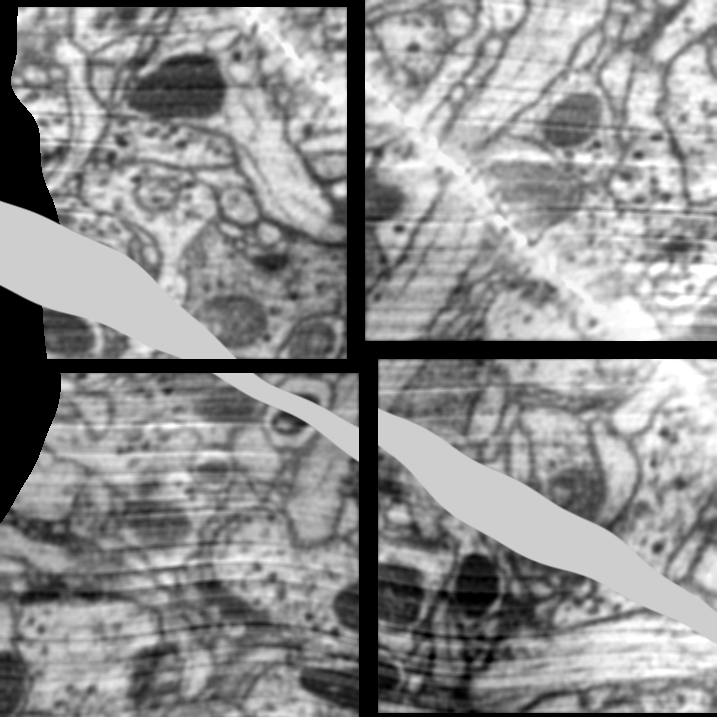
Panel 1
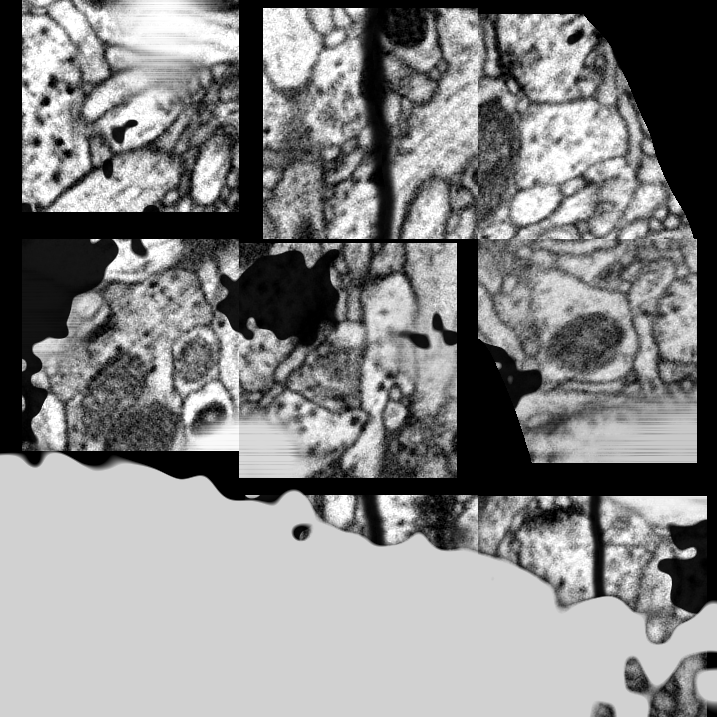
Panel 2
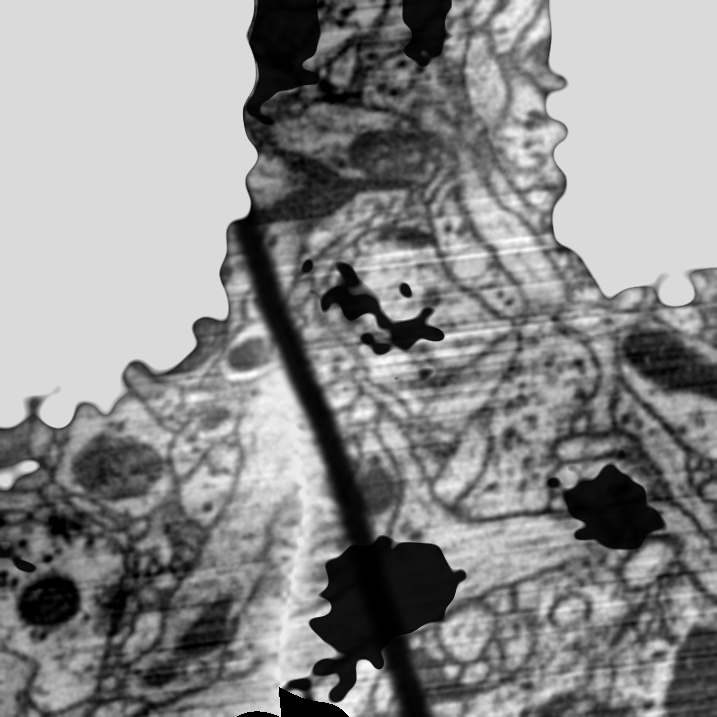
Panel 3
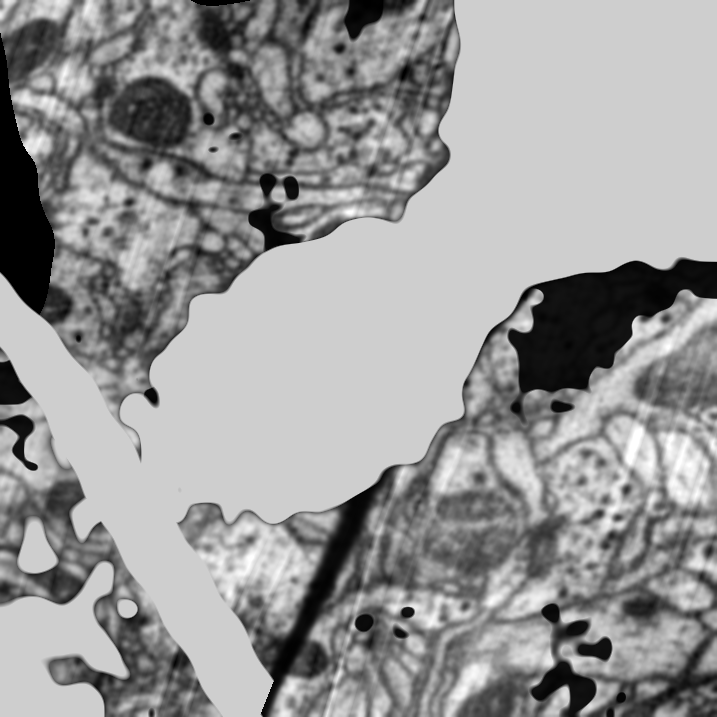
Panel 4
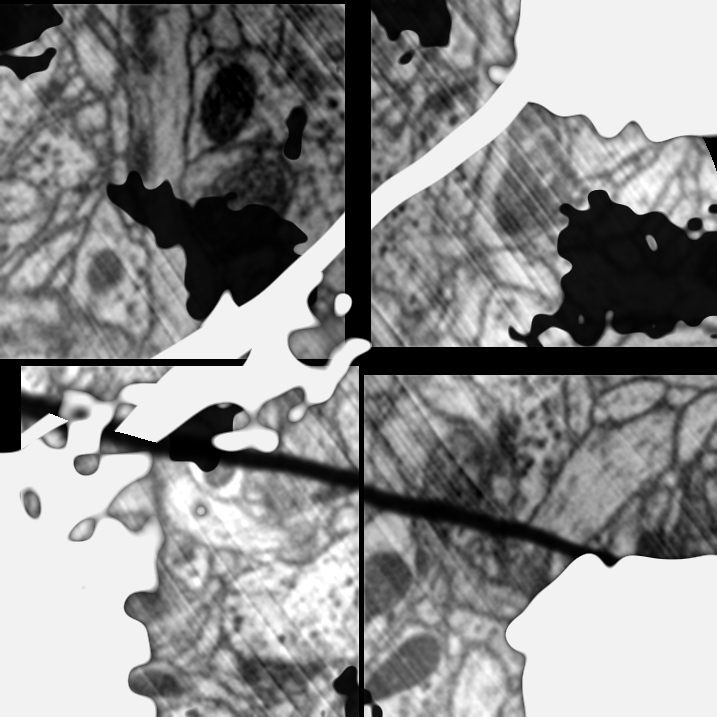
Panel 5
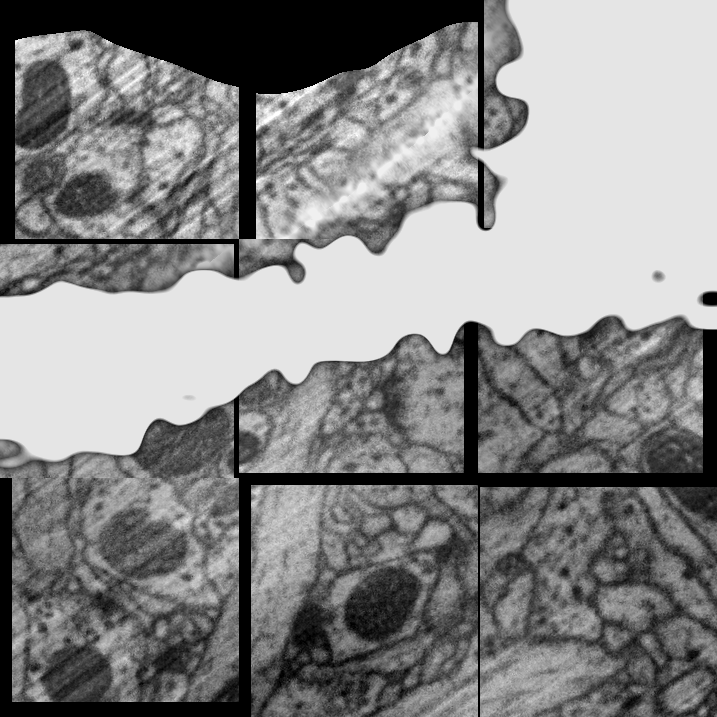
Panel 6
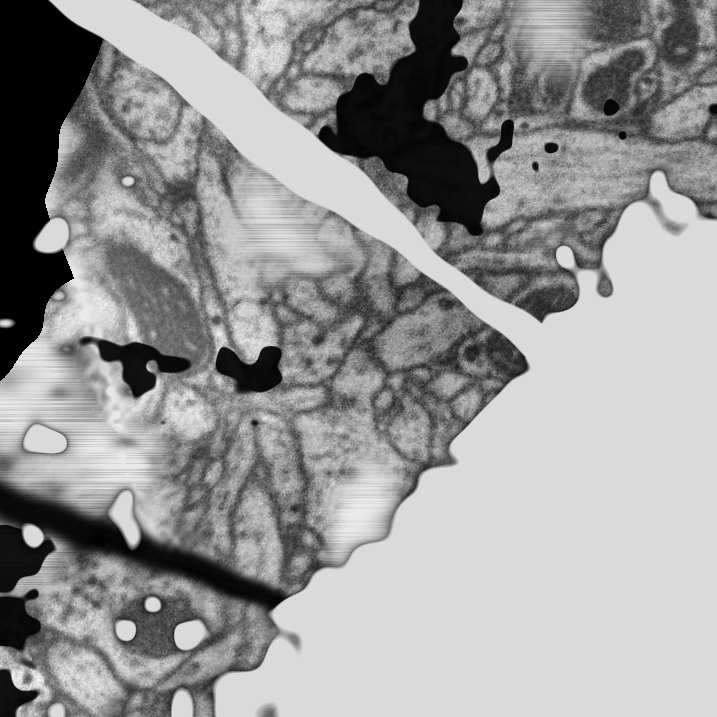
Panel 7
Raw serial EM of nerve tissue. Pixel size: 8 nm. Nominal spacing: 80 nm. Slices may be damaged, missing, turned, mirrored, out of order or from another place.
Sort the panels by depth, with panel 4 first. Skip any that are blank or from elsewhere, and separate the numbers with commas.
4, 5, 1, 2, 3, 6, 7

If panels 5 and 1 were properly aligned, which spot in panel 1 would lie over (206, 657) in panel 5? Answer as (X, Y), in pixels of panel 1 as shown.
(175, 569)

